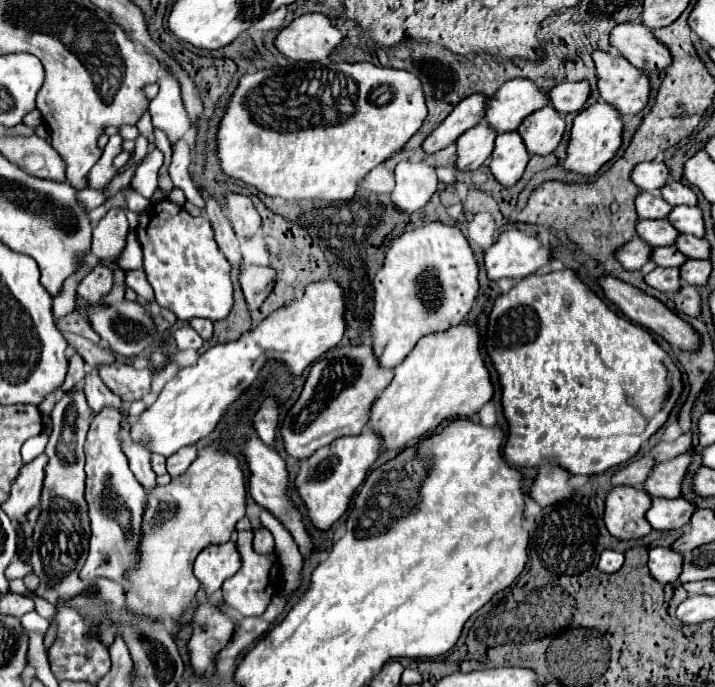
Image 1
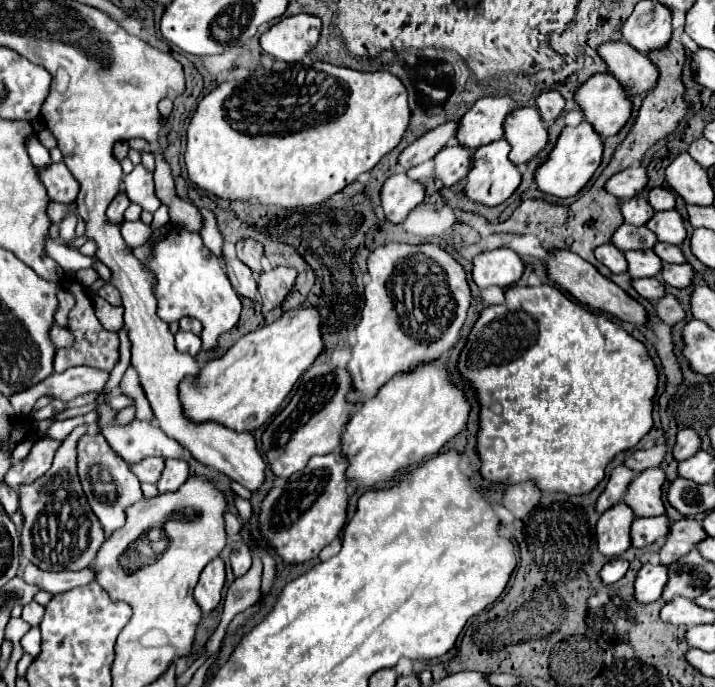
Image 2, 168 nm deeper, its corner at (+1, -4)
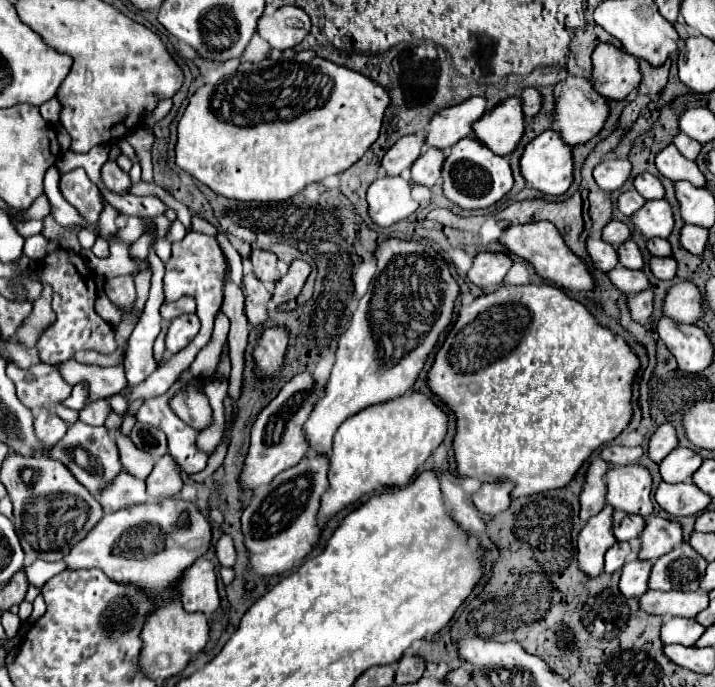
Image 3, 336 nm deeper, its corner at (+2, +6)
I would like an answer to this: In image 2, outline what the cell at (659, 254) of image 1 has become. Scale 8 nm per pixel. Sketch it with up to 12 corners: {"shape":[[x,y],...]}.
{"shape":[[628,250],[630,278],[656,276],[662,262],[652,250]]}

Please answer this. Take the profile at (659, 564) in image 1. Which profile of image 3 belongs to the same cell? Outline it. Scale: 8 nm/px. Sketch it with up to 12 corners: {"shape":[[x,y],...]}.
{"shape":[[649,560],[623,566],[619,588],[627,598],[649,590]]}

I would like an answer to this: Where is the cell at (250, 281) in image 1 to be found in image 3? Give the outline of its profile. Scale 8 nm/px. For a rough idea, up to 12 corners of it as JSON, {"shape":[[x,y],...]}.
{"shape":[[293,260],[287,274],[275,282],[273,302],[299,296],[311,266]]}

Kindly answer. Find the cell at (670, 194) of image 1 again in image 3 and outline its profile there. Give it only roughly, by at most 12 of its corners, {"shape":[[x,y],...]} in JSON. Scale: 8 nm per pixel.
{"shape":[[653,174],[635,178],[645,200],[665,196],[663,184]]}

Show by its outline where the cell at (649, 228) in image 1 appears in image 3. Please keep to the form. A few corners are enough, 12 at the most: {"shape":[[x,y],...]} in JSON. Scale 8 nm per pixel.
{"shape":[[621,220],[603,228],[603,240],[613,246],[631,238],[631,230]]}

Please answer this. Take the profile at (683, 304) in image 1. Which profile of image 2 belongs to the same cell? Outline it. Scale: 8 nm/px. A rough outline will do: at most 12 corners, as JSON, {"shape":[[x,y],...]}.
{"shape":[[664,294],[654,304],[656,316],[666,324],[684,318],[680,302]]}

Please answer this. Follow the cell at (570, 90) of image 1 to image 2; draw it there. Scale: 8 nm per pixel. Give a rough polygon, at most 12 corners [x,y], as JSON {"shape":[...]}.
{"shape":[[542,92],[536,106],[544,124],[552,124],[564,110],[558,92]]}

